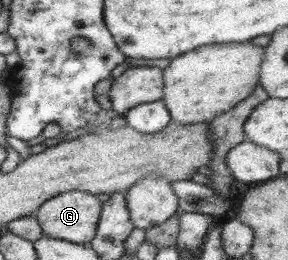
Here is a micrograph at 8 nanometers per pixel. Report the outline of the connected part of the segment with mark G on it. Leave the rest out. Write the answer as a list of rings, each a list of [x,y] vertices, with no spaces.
[[[82,191],[63,192],[42,203],[34,216],[46,237],[72,241],[74,244],[89,243],[97,234],[97,224],[101,220],[103,202],[99,196]]]

